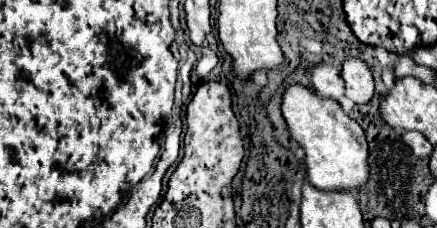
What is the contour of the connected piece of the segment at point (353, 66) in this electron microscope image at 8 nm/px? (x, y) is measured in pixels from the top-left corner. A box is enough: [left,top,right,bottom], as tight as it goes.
[341,59,375,105]

